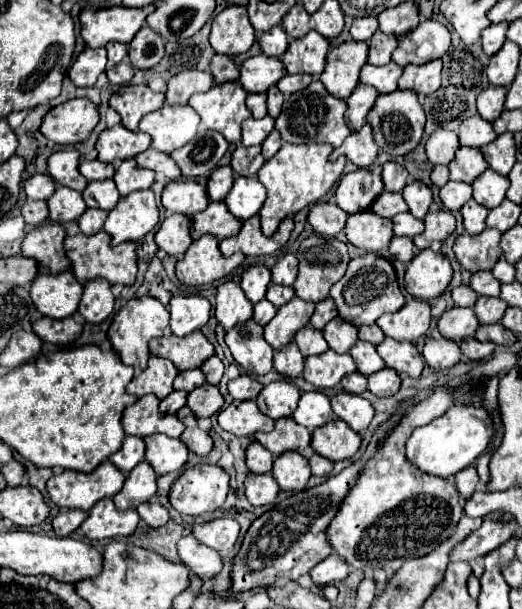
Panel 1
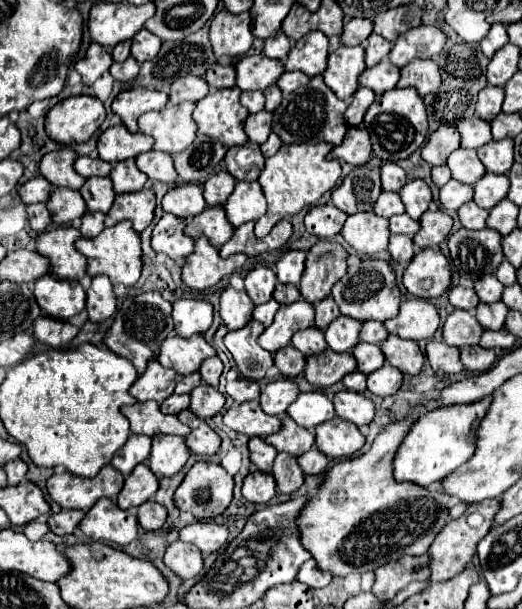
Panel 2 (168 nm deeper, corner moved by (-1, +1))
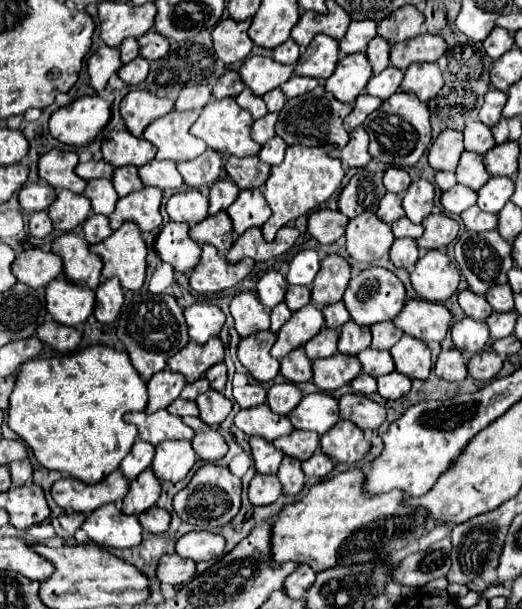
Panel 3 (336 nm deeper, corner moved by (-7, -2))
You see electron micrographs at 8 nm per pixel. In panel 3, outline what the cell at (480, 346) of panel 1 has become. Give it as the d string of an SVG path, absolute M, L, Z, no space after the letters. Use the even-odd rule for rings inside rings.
M479 352L469 360L469 376L481 382L493 380L503 366L503 358L495 352Z

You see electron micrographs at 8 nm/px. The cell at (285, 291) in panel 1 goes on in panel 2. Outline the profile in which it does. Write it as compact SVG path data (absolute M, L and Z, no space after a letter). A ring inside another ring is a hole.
M277 283L277 285L275 285L273 299L277 299L277 301L279 301L279 305L295 303L299 297L301 297L301 295L299 295L297 285L281 285L281 283Z

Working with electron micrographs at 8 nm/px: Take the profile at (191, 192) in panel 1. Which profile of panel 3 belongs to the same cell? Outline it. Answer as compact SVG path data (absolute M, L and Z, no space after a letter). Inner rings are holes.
M199 190L177 192L167 202L167 214L175 222L197 224L207 216L207 198Z

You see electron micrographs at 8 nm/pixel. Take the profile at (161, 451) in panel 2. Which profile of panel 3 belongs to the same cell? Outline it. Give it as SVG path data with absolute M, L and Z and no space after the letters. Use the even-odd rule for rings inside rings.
M167 440L155 446L151 470L159 480L183 480L195 464L195 450L189 440Z

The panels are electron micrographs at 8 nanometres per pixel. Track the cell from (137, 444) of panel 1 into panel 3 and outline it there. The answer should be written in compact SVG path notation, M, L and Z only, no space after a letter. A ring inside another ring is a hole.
M137 440L137 442L133 444L129 456L125 456L125 460L121 462L119 470L125 474L127 480L133 480L133 478L137 478L145 468L151 466L153 454L155 454L153 444L147 444L145 440Z

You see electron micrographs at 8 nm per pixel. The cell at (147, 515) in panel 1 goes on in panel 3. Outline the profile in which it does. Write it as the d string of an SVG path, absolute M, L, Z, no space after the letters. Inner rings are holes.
M157 506L149 508L147 512L143 512L143 516L139 516L141 526L153 534L163 534L169 528L169 520L171 520L169 512L163 508L157 508Z

